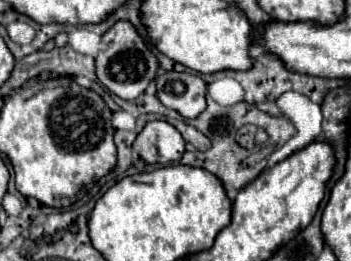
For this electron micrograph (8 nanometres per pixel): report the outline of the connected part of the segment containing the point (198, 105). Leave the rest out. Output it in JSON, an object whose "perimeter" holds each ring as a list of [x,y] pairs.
{"perimeter":[[[158,70],[156,90],[160,102],[176,110],[184,118],[196,118],[206,110],[208,84],[200,76],[174,70],[172,72]]]}

